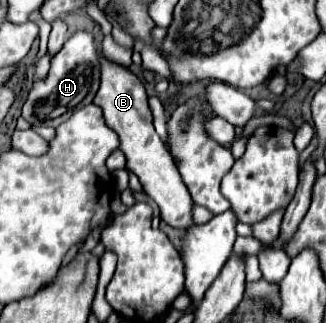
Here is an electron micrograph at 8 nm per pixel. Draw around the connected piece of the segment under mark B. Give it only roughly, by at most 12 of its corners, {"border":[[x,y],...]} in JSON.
{"border":[[101,56],[93,98],[127,168],[179,230],[191,194],[153,128],[141,80]]}

